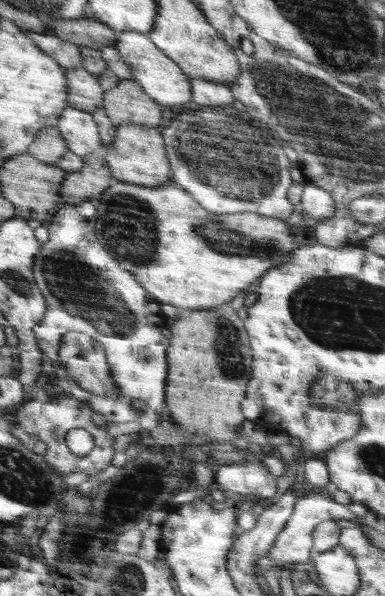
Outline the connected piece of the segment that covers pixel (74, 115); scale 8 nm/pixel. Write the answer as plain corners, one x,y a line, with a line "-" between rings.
66,106
56,127
68,149
76,155
99,152
102,147
98,124
90,112

